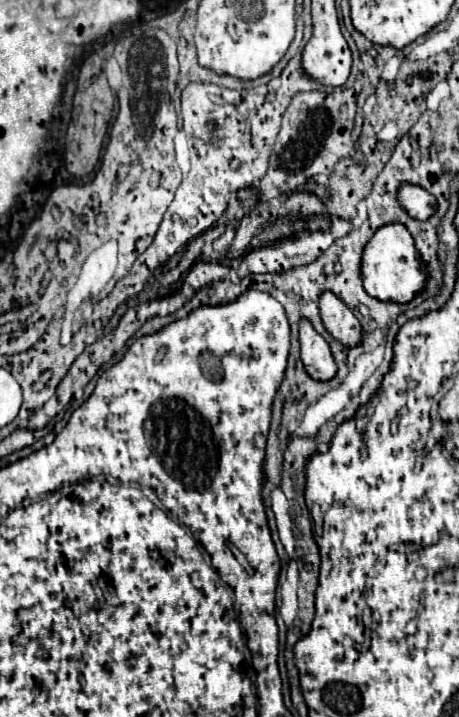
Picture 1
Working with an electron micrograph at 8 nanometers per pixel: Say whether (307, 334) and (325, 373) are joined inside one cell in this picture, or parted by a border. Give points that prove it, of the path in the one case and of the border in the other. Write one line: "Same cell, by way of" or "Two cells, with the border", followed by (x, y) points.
Same cell, by way of (310, 353)

